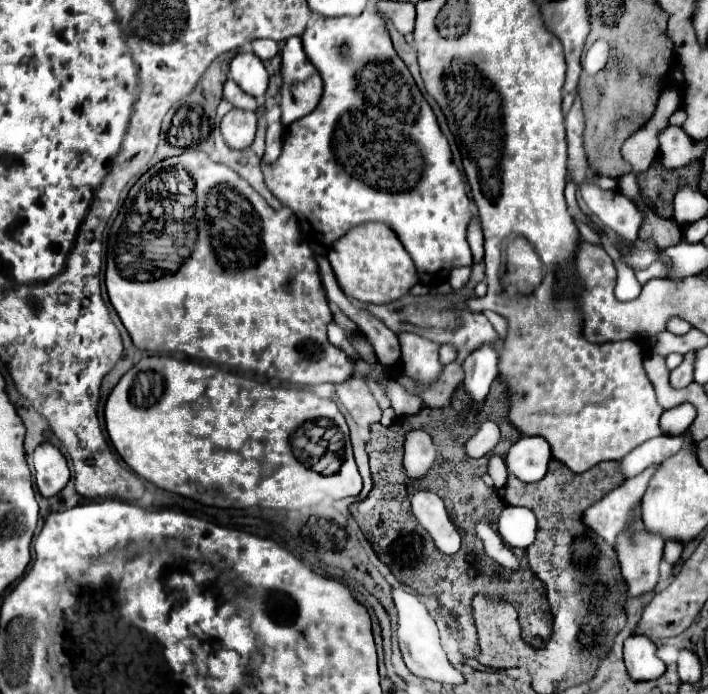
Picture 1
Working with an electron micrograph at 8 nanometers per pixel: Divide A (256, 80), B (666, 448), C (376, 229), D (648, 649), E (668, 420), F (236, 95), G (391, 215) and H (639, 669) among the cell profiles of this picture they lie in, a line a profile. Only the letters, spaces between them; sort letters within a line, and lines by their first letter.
A
B
C
D H
E
F
G

